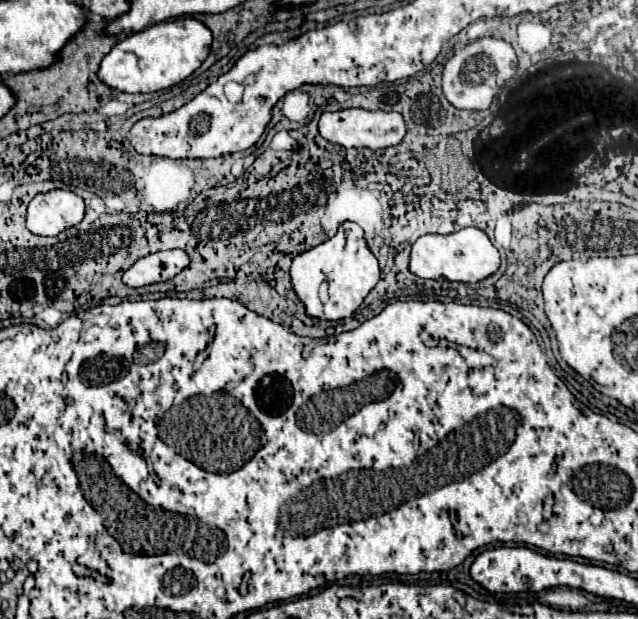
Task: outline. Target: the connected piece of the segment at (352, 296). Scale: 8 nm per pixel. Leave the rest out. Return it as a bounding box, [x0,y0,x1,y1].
[290,222,380,320]

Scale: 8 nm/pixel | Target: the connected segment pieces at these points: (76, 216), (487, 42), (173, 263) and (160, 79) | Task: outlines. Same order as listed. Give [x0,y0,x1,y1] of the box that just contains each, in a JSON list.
[[26,190,84,236],[442,38,516,110],[124,248,190,288],[98,18,212,94]]

